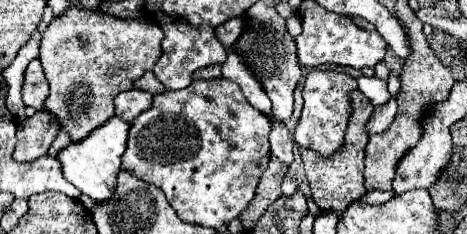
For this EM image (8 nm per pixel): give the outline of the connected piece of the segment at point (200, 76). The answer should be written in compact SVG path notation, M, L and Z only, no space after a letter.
M216 64L216 66L206 66L206 68L200 68L192 74L192 80L212 80L212 78L220 78L222 76L222 66Z

